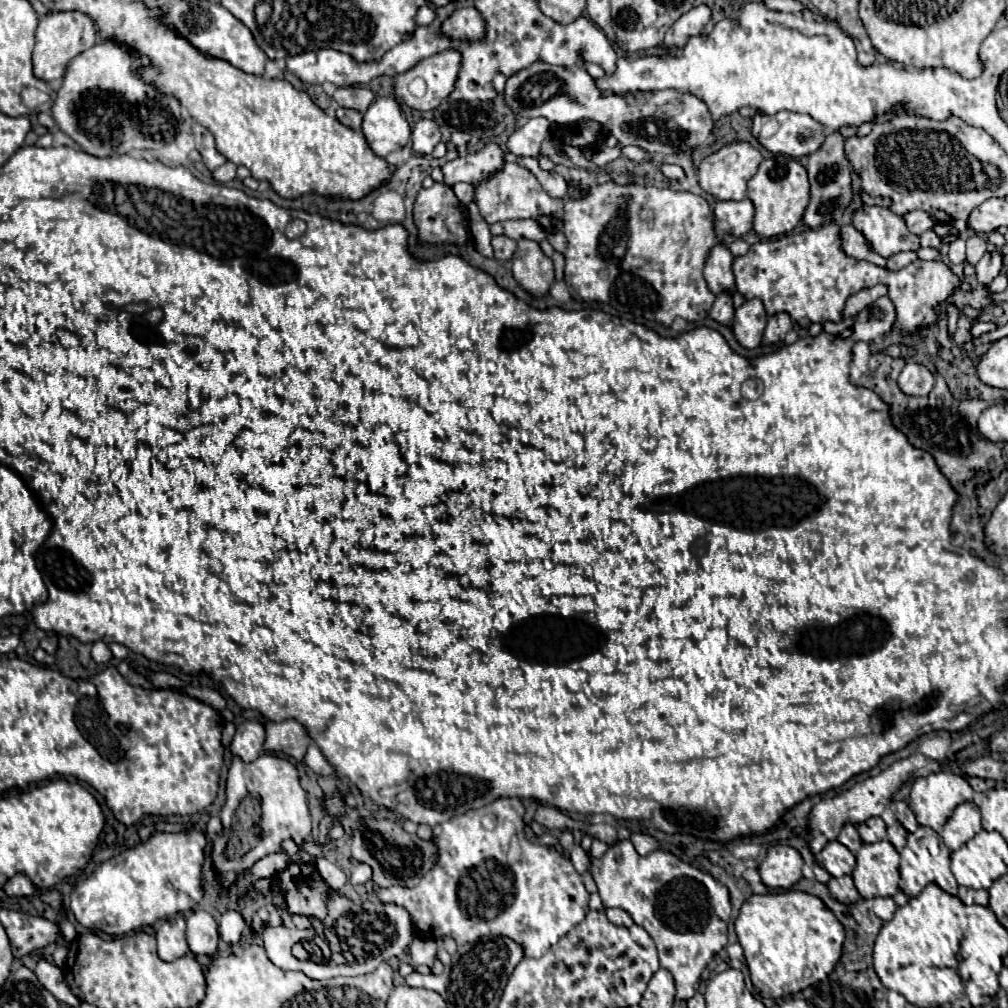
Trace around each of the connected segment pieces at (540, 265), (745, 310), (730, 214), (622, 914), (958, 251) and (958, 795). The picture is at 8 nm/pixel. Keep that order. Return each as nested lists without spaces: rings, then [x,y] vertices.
[[[519,240],[517,252],[513,254],[513,276],[515,280],[535,298],[549,294],[553,286],[553,262],[547,258],[539,244],[533,240]]]
[[[747,300],[741,308],[735,310],[733,334],[743,348],[757,348],[763,338],[763,330],[767,324],[767,312],[761,300]]]
[[[719,200],[715,204],[715,228],[735,238],[745,236],[751,230],[753,204],[751,200]]]
[[[609,908],[609,910],[605,910],[605,914],[615,926],[627,926],[627,928],[633,926],[631,916],[625,910],[621,910],[621,908]]]
[[[963,236],[955,238],[955,240],[949,244],[947,256],[949,256],[949,262],[951,262],[951,264],[961,264],[961,262],[965,262],[965,238],[963,238]]]
[[[933,772],[929,776],[915,778],[907,804],[919,826],[929,826],[935,832],[941,832],[953,810],[971,798],[973,790],[963,776],[953,772]]]

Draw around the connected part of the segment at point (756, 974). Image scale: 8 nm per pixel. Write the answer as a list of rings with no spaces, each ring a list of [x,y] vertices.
[[[799,890],[751,896],[741,906],[739,918],[735,920],[735,932],[737,932],[739,944],[745,950],[745,960],[751,972],[751,982],[761,994],[761,998],[781,998],[781,996],[797,994],[803,988],[825,980],[835,970],[843,954],[843,942],[845,942],[845,928],[835,918],[835,914],[829,908],[825,908],[817,896],[811,896]]]

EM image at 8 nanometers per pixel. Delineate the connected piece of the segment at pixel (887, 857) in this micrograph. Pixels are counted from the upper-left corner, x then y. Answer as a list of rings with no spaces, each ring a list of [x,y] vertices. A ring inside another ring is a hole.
[[[875,842],[875,844],[863,844],[859,852],[855,854],[857,866],[853,870],[853,882],[855,888],[863,898],[877,898],[877,896],[895,896],[899,892],[899,854],[893,848],[891,842]]]

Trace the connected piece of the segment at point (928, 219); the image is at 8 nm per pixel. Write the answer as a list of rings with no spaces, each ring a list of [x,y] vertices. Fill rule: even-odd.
[[[921,210],[905,214],[903,220],[905,220],[907,228],[909,228],[913,234],[917,234],[917,236],[921,236],[921,234],[927,232],[927,230],[933,230],[933,226],[937,224],[937,220],[935,220],[929,212],[921,212]]]

